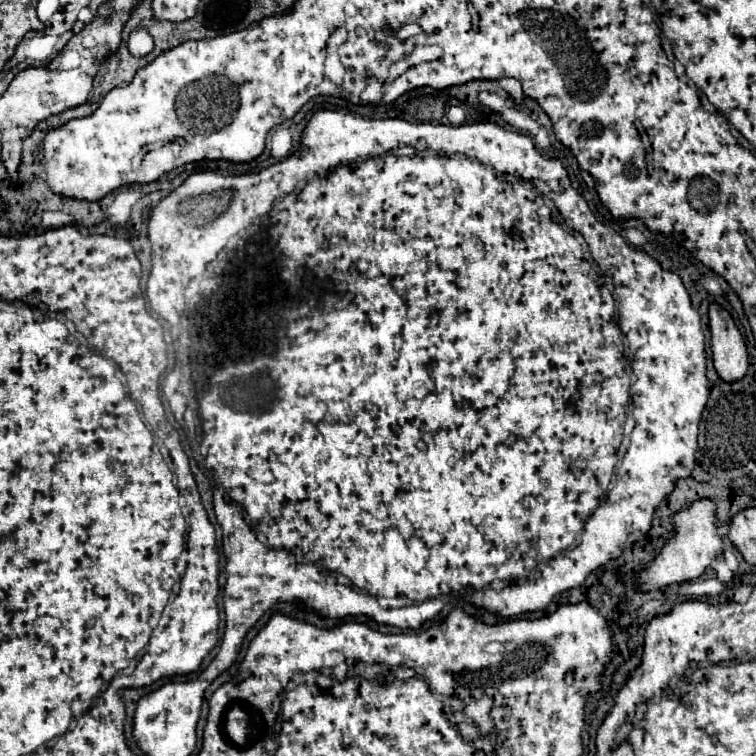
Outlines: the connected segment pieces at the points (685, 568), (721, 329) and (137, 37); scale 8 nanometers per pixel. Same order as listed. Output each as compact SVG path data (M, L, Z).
M699 500L691 508L681 510L673 516L677 530L671 534L667 546L659 552L659 556L639 574L639 590L659 590L673 582L685 582L699 578L705 568L711 564L715 556L721 554L723 542L717 536L717 518L715 518L715 504L709 500Z
M713 304L709 308L709 328L713 366L719 378L725 382L741 380L747 374L749 356L733 318L725 308Z
M143 28L135 30L131 36L129 36L129 52L133 56L145 56L153 50L153 38L149 36L149 32L145 32Z

